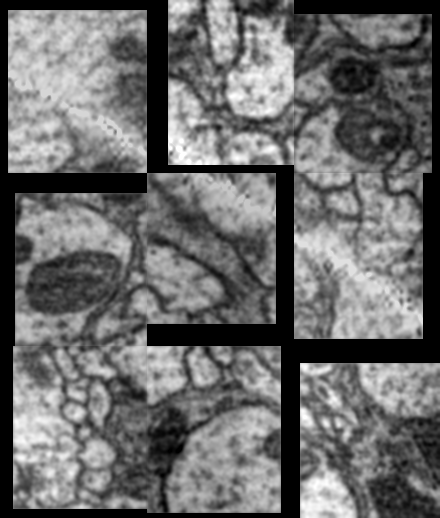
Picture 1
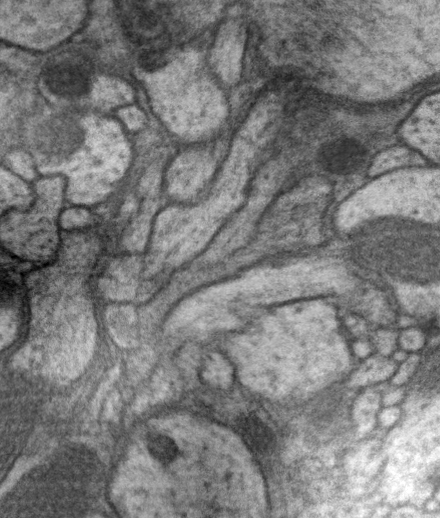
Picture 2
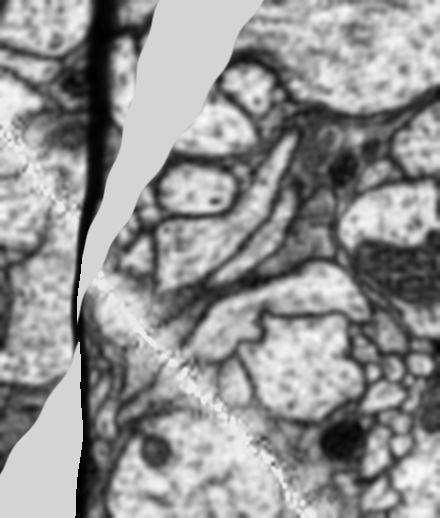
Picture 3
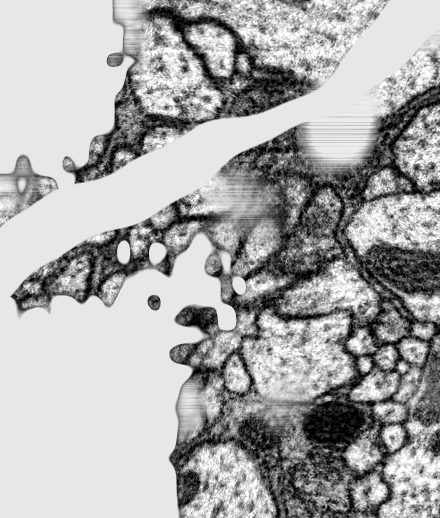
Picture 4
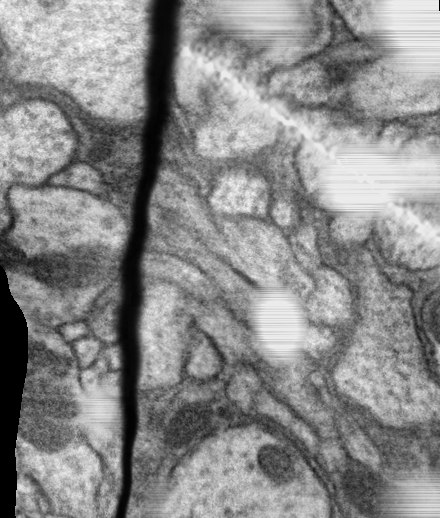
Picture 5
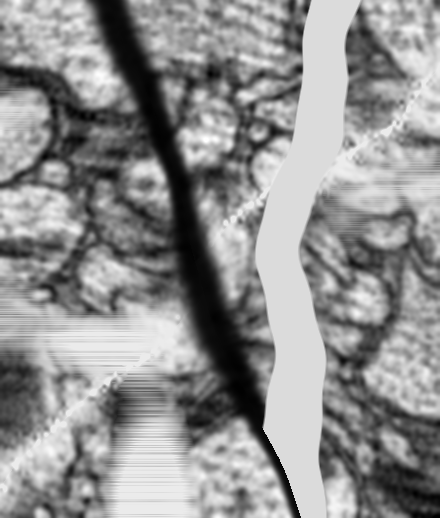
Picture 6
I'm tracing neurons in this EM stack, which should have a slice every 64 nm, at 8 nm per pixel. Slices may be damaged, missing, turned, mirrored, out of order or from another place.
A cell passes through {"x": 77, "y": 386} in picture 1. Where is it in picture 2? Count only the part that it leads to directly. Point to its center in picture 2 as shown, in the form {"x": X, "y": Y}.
{"x": 391, "y": 396}

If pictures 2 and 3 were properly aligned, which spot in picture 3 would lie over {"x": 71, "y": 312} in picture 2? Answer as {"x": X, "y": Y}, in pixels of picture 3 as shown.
{"x": 64, "y": 313}

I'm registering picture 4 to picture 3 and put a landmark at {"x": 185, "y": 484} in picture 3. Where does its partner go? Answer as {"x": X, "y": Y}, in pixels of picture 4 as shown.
{"x": 208, "y": 508}

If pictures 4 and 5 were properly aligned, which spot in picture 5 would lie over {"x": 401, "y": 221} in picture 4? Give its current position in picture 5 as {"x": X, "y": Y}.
{"x": 68, "y": 216}

